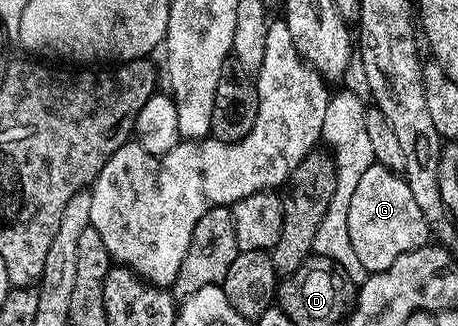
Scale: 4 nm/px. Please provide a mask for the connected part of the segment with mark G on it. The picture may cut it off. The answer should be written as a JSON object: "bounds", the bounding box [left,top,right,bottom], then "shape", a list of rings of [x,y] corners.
{"bounds":[349,164,432,272],"shape":[[[378,164],[365,168],[353,197],[349,199],[349,240],[368,272],[389,268],[397,256],[428,245],[432,234],[426,214],[413,200],[402,173]]]}

